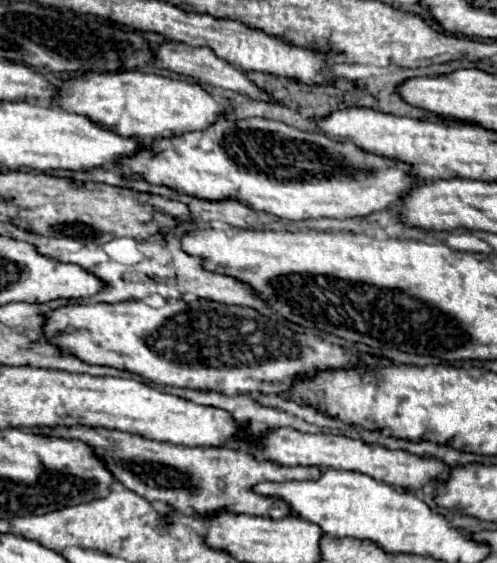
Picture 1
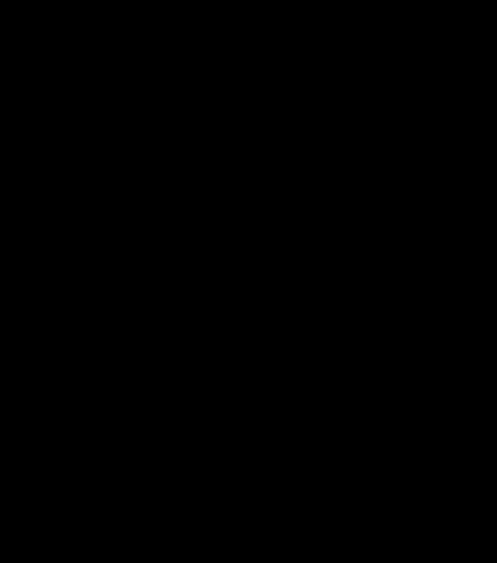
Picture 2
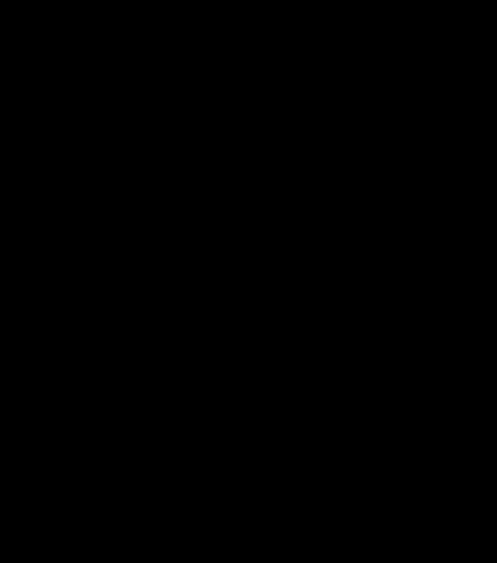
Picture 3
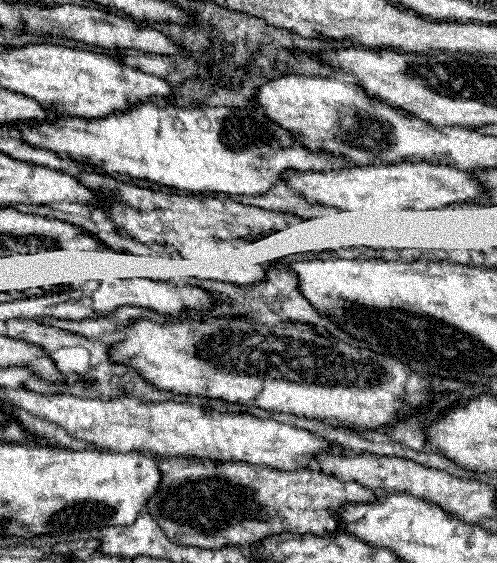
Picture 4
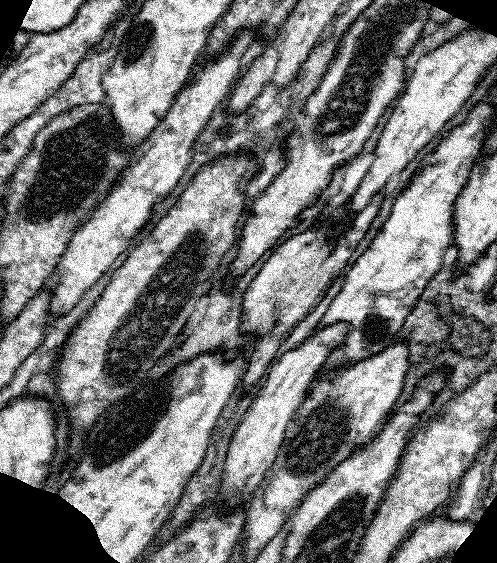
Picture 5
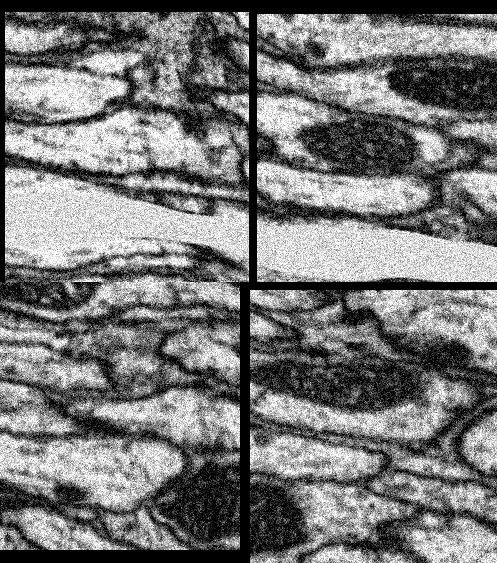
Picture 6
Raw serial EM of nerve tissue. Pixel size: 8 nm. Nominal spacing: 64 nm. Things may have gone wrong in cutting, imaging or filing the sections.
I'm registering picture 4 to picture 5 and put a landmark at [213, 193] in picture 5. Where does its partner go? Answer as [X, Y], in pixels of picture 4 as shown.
[185, 363]

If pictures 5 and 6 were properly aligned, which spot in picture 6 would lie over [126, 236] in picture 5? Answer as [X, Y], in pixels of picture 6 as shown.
[261, 436]

